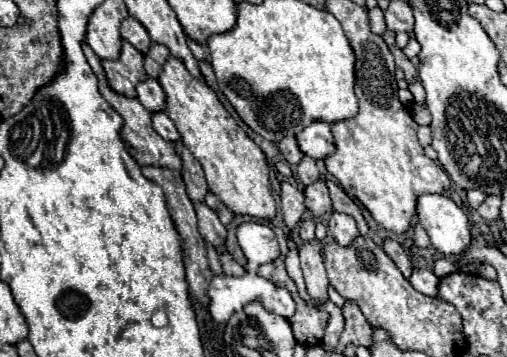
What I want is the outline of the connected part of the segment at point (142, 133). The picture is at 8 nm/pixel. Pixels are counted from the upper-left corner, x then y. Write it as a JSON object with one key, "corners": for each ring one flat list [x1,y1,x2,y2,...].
{"corners":[[82,44,82,50,84,50,86,60,88,60,88,64,92,66,92,70,94,70,96,78,98,78,100,94,114,106,114,110,116,110,116,112,122,116,122,120,124,120,124,124,122,124,122,128,120,128,120,136,122,136,122,142,126,144,126,150,132,154,132,158,134,158,140,166,164,166,164,168,176,168,176,170,180,170,182,162,180,162,180,156,176,154,176,150,172,148,172,142,166,142,158,132,152,130,150,120,148,120,150,112,138,102,138,98,126,98,126,96,122,96,122,94,116,94,116,92,108,86,106,76,104,76,104,68,102,68,102,64,100,64,100,58,94,54,94,50,92,50,88,44]]}

